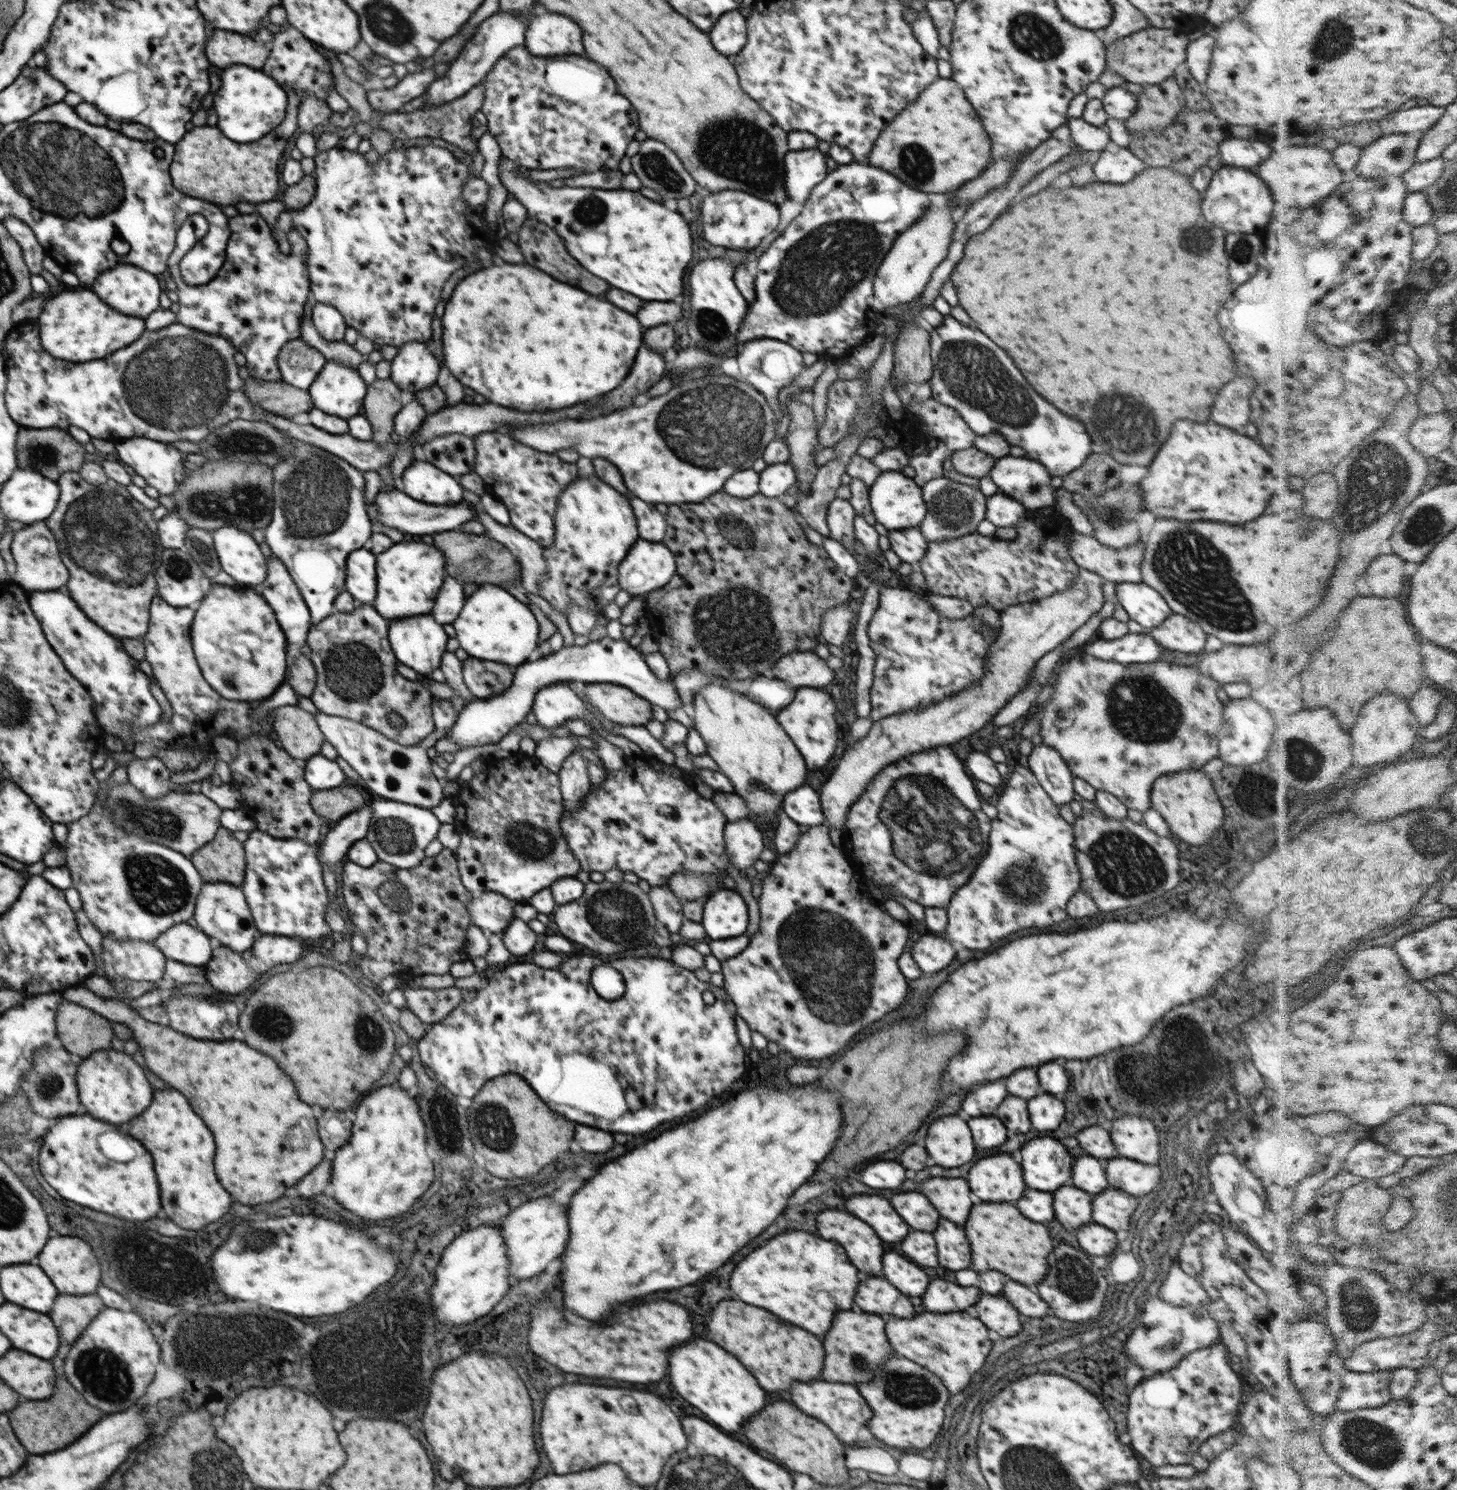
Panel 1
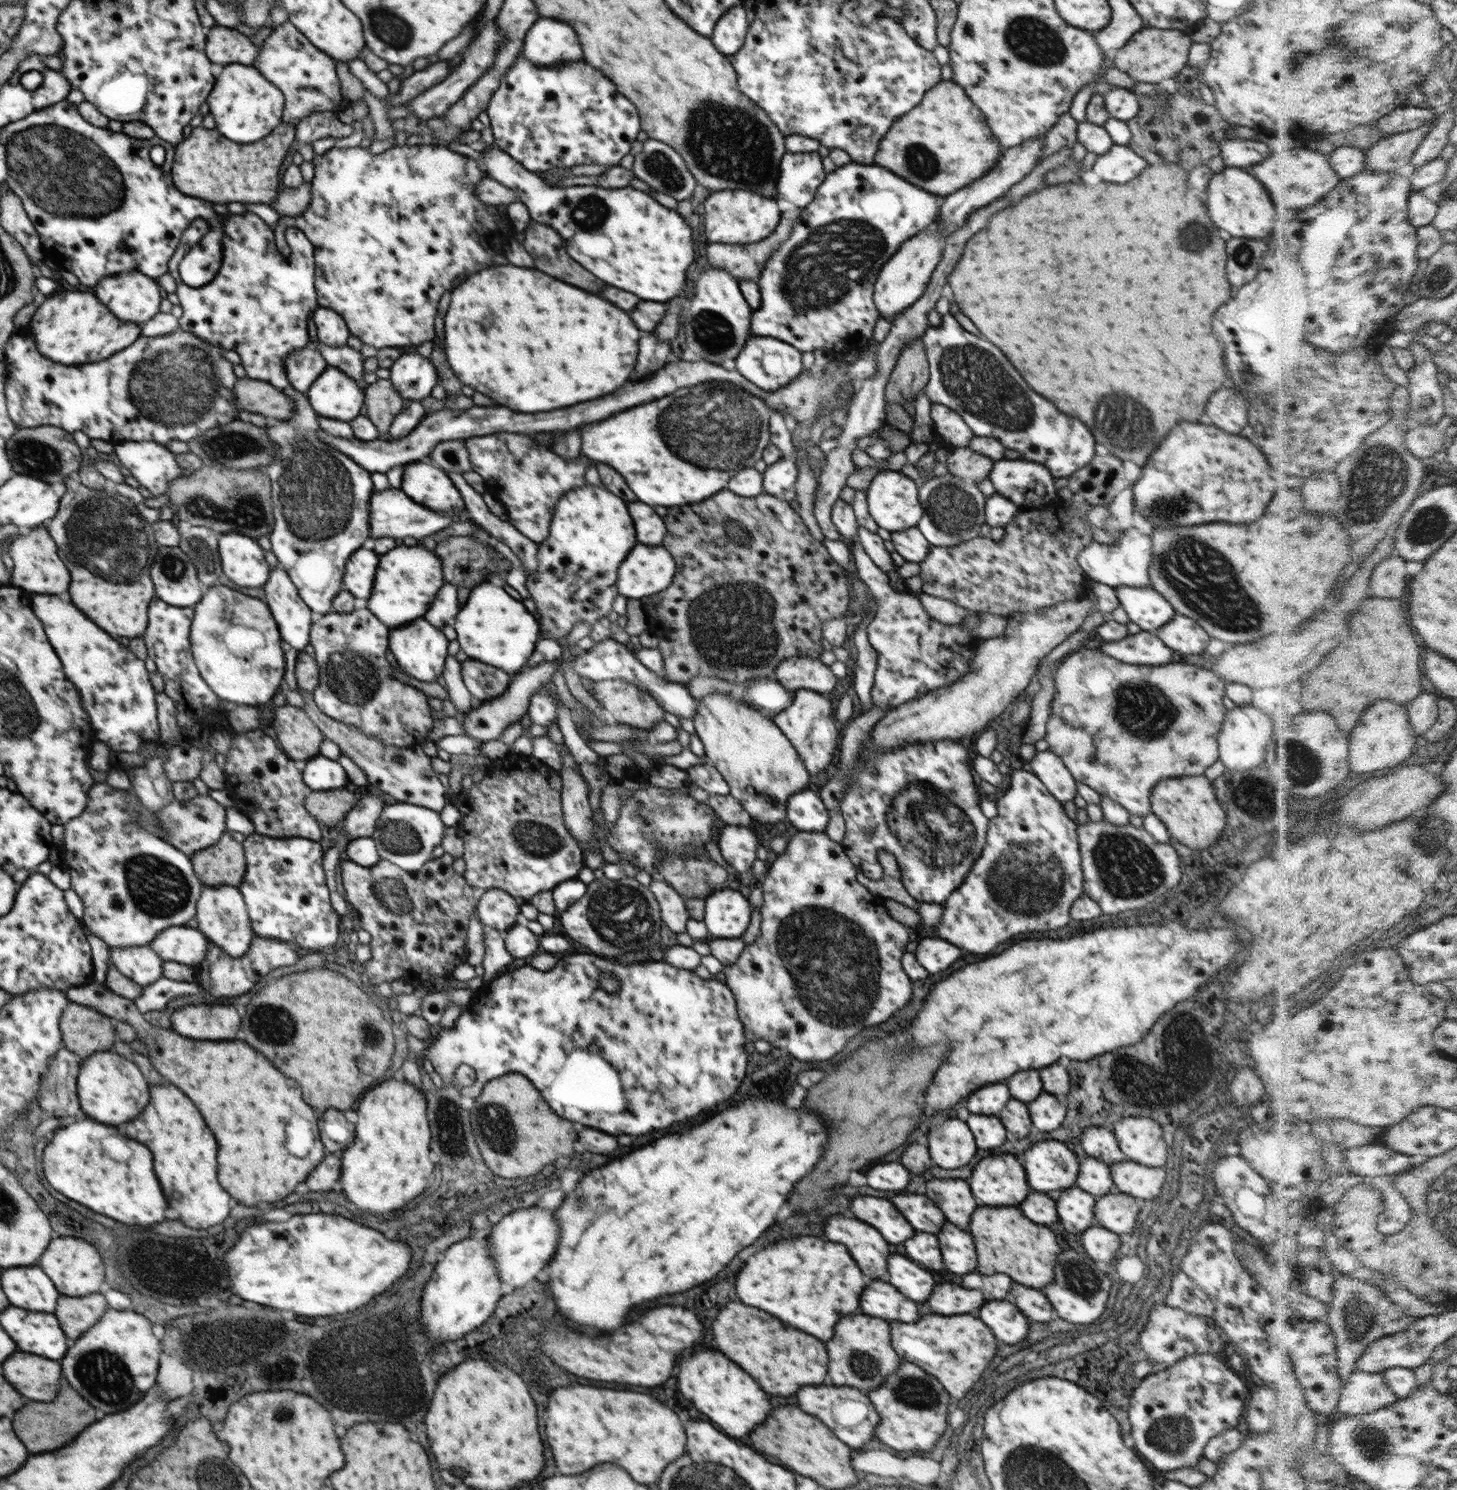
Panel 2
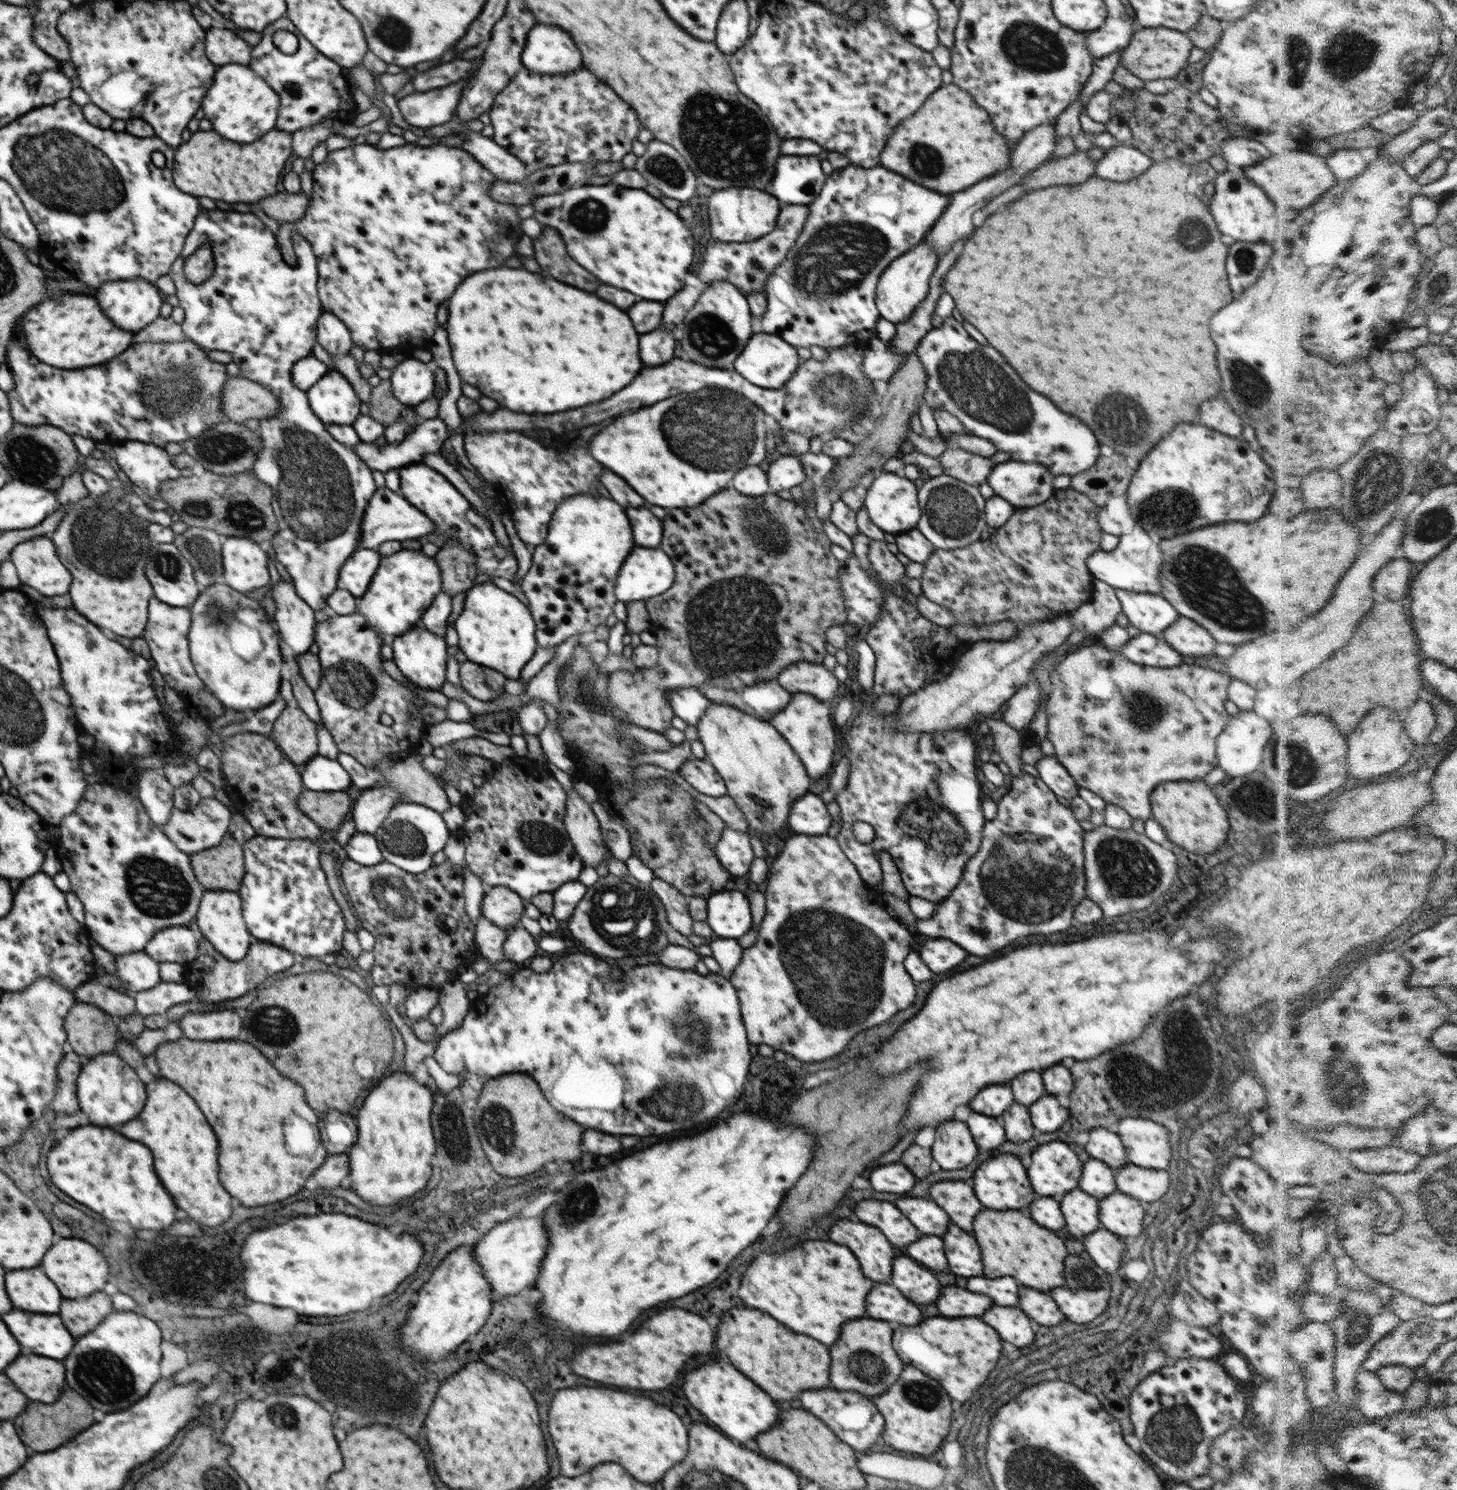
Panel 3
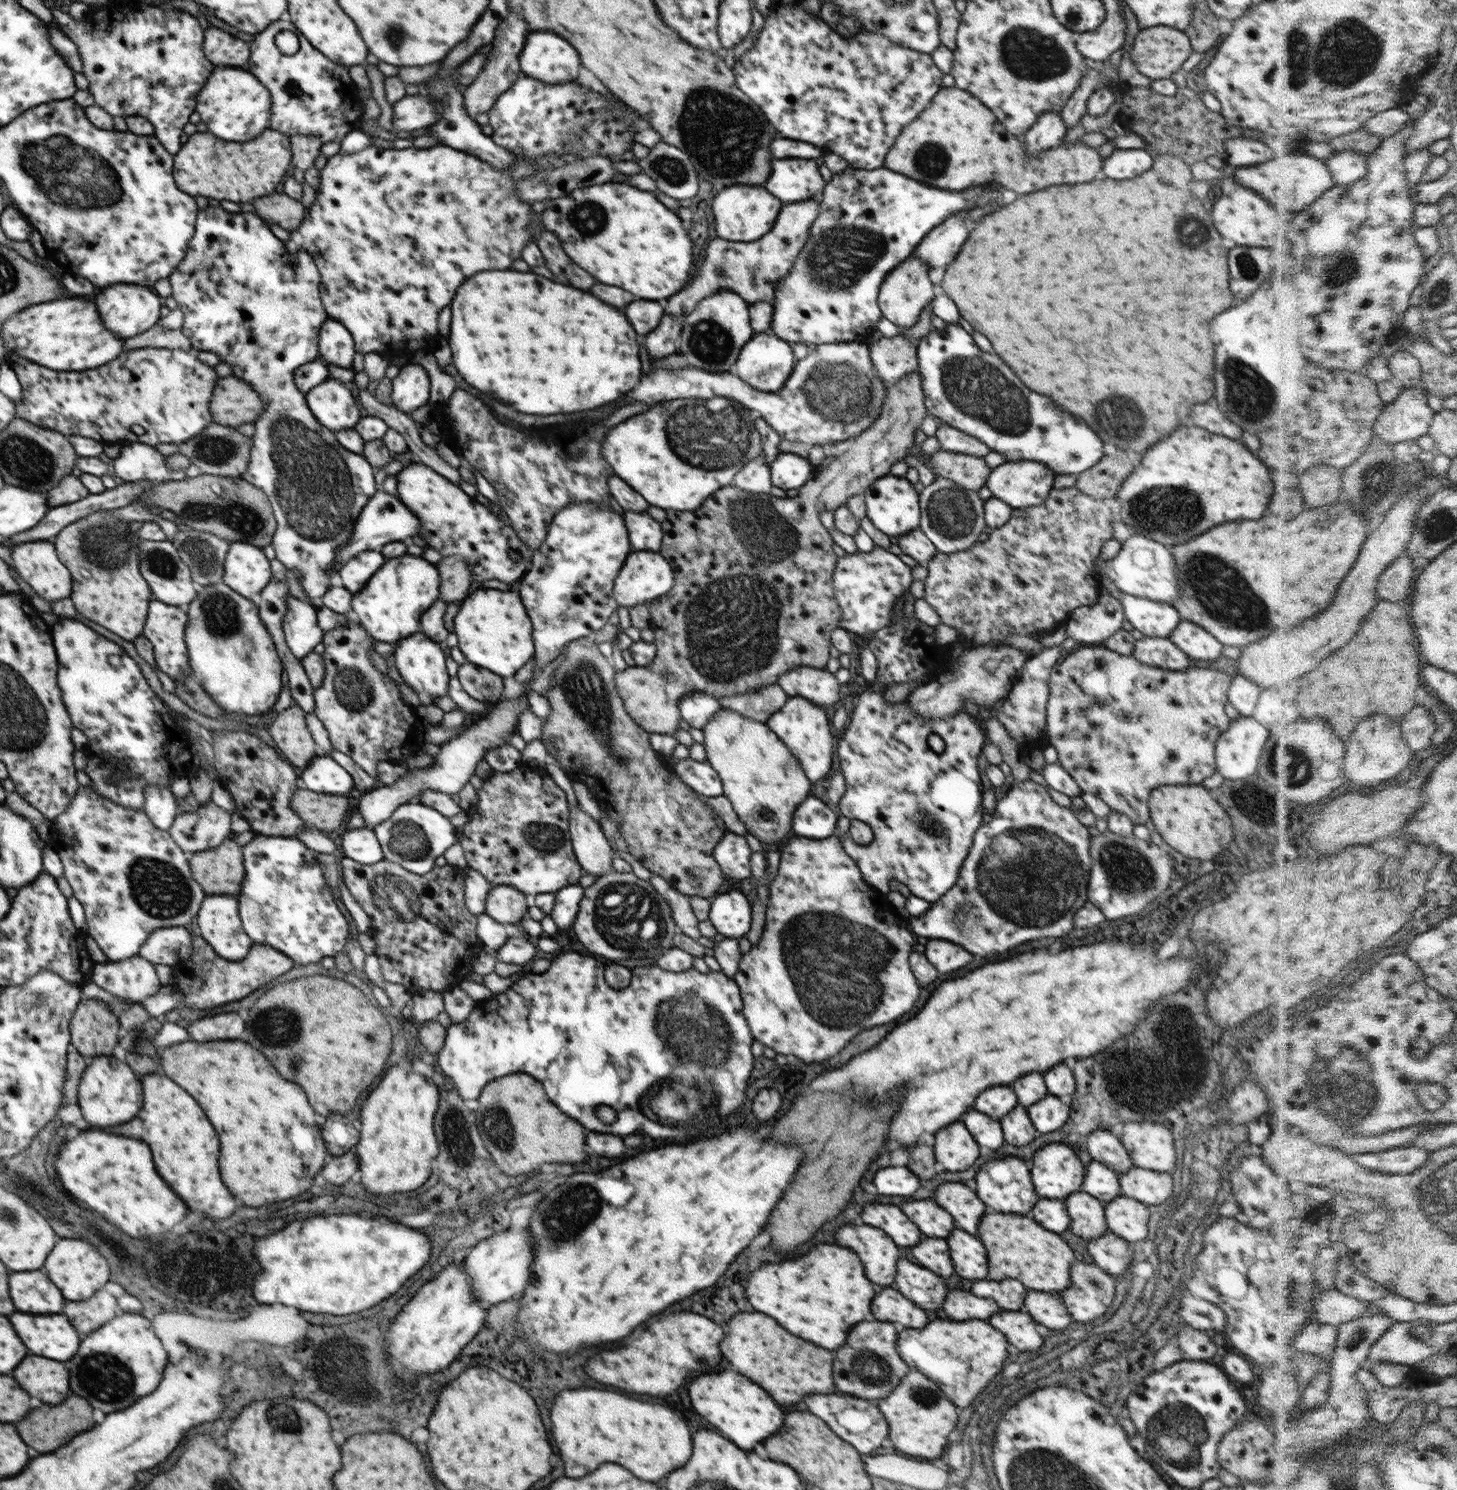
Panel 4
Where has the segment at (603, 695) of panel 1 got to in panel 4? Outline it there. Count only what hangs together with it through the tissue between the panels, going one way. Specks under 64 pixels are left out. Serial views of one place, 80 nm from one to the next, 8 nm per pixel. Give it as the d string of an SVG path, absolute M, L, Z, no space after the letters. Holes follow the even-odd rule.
M920 372L908 373L906 377L898 382L887 384L887 395L882 407L880 416L874 421L874 424L866 431L861 432L859 436L853 438L846 445L846 450L833 459L829 465L819 472L814 472L812 477L804 486L798 489L798 494L792 497L792 500L776 497L770 493L751 493L747 490L735 487L733 484L718 489L718 492L705 500L702 506L697 510L674 512L666 510L666 519L661 522L663 530L663 541L659 553L670 563L674 573L673 587L663 596L655 598L647 607L651 614L651 626L654 628L653 642L657 646L657 655L647 667L627 667L622 672L615 674L615 683L620 698L624 701L626 712L630 718L648 733L674 735L679 729L680 713L679 704L681 698L684 698L691 692L703 692L710 696L718 698L719 696L732 696L733 694L744 694L751 690L758 690L768 684L777 682L779 676L792 670L796 666L811 666L812 668L824 669L830 658L831 632L839 627L841 619L841 608L835 599L832 586L833 572L837 565L837 554L833 551L835 542L820 521L822 511L834 513L838 507L845 505L848 498L862 494L875 481L883 476L890 474L890 466L898 460L904 460L909 450L915 443L914 435L916 428L920 426L922 419L927 415L927 408L924 404L924 391Z

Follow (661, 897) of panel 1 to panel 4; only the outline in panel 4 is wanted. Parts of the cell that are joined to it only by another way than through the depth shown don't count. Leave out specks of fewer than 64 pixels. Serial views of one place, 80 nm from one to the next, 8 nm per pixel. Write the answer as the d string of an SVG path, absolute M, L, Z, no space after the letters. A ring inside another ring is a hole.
M653 872L649 881L657 892L661 894L662 898L670 905L672 918L675 920L679 930L684 932L686 936L690 936L690 938L693 938L694 940L699 940L701 937L700 929L698 928L699 920L693 913L691 897L682 894L665 878L662 878Z

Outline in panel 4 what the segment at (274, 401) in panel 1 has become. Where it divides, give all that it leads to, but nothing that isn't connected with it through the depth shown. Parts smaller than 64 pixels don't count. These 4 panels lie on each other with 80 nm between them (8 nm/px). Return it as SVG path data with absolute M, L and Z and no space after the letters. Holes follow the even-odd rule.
M230 375L215 382L209 409L214 423L237 427L254 422L264 403L249 384Z

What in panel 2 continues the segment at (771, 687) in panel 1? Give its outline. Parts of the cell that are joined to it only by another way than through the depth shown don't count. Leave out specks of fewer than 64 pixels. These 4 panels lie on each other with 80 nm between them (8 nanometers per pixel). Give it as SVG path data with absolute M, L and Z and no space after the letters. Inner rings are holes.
M762 678L752 679L752 684L743 692L742 701L771 719L792 704L793 692L784 688L778 680Z

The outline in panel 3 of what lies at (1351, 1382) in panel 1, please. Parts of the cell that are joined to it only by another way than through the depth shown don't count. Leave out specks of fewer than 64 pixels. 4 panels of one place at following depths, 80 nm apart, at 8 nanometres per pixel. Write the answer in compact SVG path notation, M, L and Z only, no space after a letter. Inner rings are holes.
M1362 1369L1358 1386L1361 1399L1357 1402L1357 1410L1360 1410L1361 1418L1390 1418L1403 1412L1406 1406L1405 1395L1386 1386L1379 1371Z

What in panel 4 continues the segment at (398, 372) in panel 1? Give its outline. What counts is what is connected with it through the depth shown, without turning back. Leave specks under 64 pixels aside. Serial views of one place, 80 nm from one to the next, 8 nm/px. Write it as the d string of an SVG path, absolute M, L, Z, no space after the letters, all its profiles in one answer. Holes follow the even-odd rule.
M406 364L393 379L391 401L398 410L410 414L428 404L430 379L422 366Z

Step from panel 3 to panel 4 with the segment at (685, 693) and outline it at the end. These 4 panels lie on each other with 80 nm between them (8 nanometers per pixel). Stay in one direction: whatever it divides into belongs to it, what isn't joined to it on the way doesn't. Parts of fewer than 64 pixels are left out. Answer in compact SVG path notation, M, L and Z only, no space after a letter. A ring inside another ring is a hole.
M691 692L684 698L681 698L679 704L679 713L690 727L704 729L708 725L708 721L718 711L722 711L723 706L720 701L713 696L704 694L703 692Z

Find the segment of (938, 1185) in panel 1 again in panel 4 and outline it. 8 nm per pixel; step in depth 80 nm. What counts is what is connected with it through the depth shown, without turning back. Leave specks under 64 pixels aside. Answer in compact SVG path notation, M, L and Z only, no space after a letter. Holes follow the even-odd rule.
M948 1182L938 1186L936 1190L936 1204L942 1206L952 1218L956 1220L956 1226L970 1232L978 1234L978 1222L984 1214L984 1204L976 1196L974 1190L970 1190L962 1182Z

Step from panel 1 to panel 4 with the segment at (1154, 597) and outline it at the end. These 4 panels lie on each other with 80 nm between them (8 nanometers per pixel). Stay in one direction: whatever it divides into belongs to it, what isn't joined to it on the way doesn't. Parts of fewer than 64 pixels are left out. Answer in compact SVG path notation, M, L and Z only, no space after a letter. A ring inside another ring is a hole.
M1125 592L1119 601L1125 619L1146 637L1166 638L1182 620L1174 606L1165 602L1154 602Z

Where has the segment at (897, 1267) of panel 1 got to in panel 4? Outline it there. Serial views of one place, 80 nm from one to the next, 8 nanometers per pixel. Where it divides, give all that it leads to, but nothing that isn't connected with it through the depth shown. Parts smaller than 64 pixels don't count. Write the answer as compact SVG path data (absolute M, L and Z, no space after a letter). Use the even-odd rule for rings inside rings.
M908 1260L898 1262L898 1274L896 1274L894 1286L898 1288L898 1292L902 1292L906 1298L910 1298L916 1306L924 1310L942 1308L940 1304L944 1304L944 1298L948 1292L940 1276Z

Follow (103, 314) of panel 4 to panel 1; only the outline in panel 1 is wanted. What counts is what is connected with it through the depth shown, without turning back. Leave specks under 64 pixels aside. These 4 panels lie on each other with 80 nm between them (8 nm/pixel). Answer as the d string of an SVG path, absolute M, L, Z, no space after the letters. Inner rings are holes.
M122 263L104 271L104 274L100 274L100 278L96 278L96 282L92 284L94 294L104 298L108 306L112 306L114 310L122 314L136 316L136 318L148 318L149 314L160 308L160 293L164 287L163 281L158 277L130 263Z

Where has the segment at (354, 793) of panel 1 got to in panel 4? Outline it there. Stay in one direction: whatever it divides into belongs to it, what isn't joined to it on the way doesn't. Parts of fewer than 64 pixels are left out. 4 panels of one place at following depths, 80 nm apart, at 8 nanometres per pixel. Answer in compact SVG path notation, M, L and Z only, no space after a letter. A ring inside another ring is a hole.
M300 787L292 795L290 806L307 828L329 833L341 829L350 802L346 795L325 795Z

